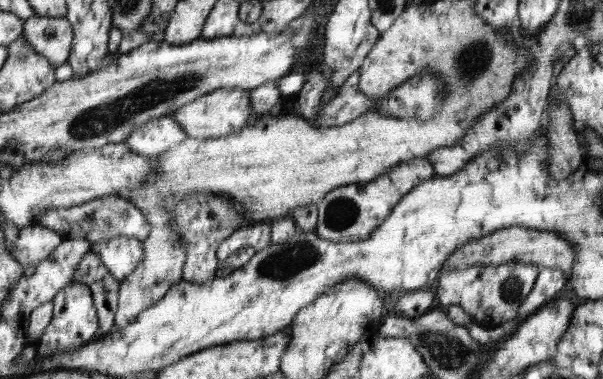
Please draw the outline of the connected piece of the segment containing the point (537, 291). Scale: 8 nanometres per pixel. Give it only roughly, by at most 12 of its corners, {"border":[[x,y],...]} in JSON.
{"border":[[544,267],[520,305],[518,318],[528,318],[542,304],[558,298],[563,271]]}

